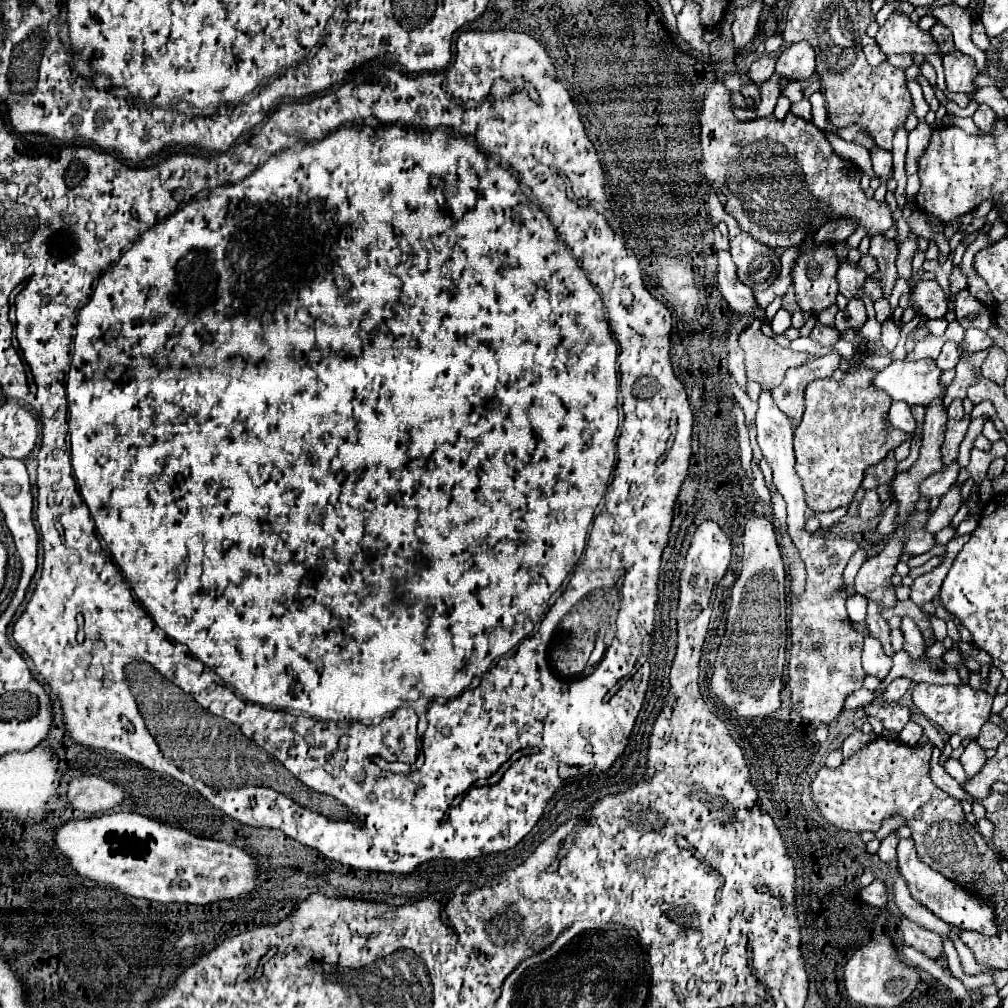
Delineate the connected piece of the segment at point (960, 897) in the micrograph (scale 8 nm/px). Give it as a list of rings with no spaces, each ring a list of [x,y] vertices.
[[[912,838],[900,840],[900,844],[898,844],[898,872],[904,876],[914,900],[918,900],[926,908],[930,908],[930,912],[934,912],[946,924],[956,926],[960,930],[982,932],[984,936],[996,936],[998,934],[992,900],[982,898],[982,894],[978,894],[978,890],[966,888],[960,882],[950,880],[944,874],[938,874],[936,870],[932,870],[928,864],[924,864],[916,854]]]

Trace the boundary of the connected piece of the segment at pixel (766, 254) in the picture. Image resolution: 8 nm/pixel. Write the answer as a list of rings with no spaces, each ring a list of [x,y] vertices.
[[[740,232],[730,242],[732,258],[738,266],[738,278],[754,290],[766,290],[780,274],[780,256],[770,246]]]

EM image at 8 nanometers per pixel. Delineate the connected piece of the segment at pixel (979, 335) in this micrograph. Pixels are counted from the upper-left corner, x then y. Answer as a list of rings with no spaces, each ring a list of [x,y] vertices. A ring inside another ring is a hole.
[[[970,328],[970,330],[966,330],[966,338],[964,338],[964,342],[966,342],[966,348],[972,352],[980,352],[980,350],[988,350],[990,346],[992,346],[992,338],[986,334],[986,332],[982,332],[982,330],[974,330],[974,328]]]

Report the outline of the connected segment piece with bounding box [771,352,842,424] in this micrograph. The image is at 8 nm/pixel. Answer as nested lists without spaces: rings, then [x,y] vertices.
[[[832,352],[828,356],[814,358],[798,368],[792,368],[790,372],[786,372],[784,382],[771,391],[776,406],[798,424],[802,420],[802,414],[804,414],[804,390],[806,390],[806,386],[816,378],[830,378],[832,372],[838,368],[840,360],[842,360],[842,356]]]

